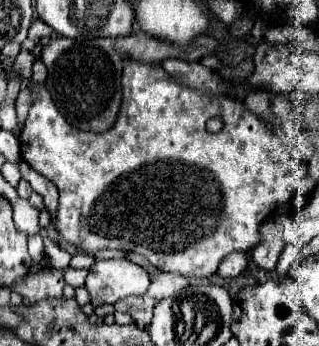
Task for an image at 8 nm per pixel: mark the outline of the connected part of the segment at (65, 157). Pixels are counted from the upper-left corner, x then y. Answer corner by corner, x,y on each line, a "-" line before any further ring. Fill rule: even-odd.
123,55
123,75
121,75
121,87
123,87
123,103
121,103
121,111
119,117
113,125
113,129
109,129
107,133
91,133
91,131
81,131
71,127
63,115
55,109
55,103
51,99
51,95
47,95
47,89
43,83
35,83
33,85
33,103
29,107
29,117
25,123
25,129
21,133
21,155
23,161
27,161
37,173
41,173
43,177
47,177
57,189
59,189
59,207
55,213
55,229
59,231
59,235
71,243
75,249
95,255
99,251
105,249
121,249
125,253
137,253
141,257
145,257
153,267
157,267
159,271
171,271
171,273
179,273
179,275
189,275
189,277
211,277
217,273
219,263
233,251
251,251
257,243
259,243
259,225
261,221
267,217
267,213
275,211
277,213
289,213
289,211
297,211
303,207
303,199
301,197
293,197
287,203
287,189
279,189
279,171
283,169
283,163
291,165
291,167
299,167
297,159
287,159
287,149
283,145
279,145
279,139
271,133
271,129
267,129
255,115
251,115
249,111
243,109
243,105
229,101
227,97
221,97
219,101
207,99
203,95
199,95
193,89
181,87
173,77
169,77
161,67
153,67
141,61
131,59
129,55
-
207,117
221,117
223,119
223,129
219,133
209,133
205,129

